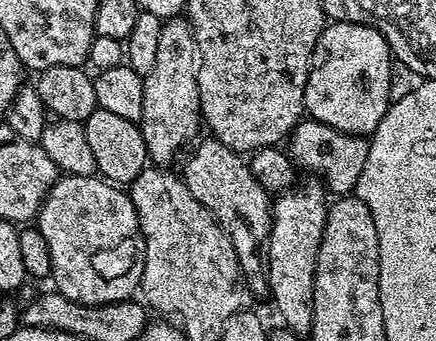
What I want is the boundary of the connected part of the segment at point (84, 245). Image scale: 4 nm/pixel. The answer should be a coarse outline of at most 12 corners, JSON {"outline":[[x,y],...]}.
{"outline":[[63,174],[36,226],[70,301],[129,300],[144,237],[121,186]]}

